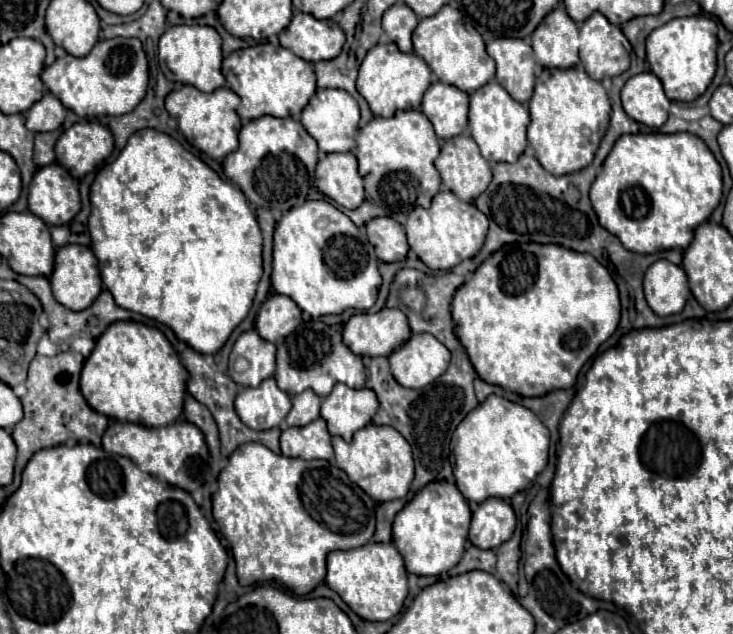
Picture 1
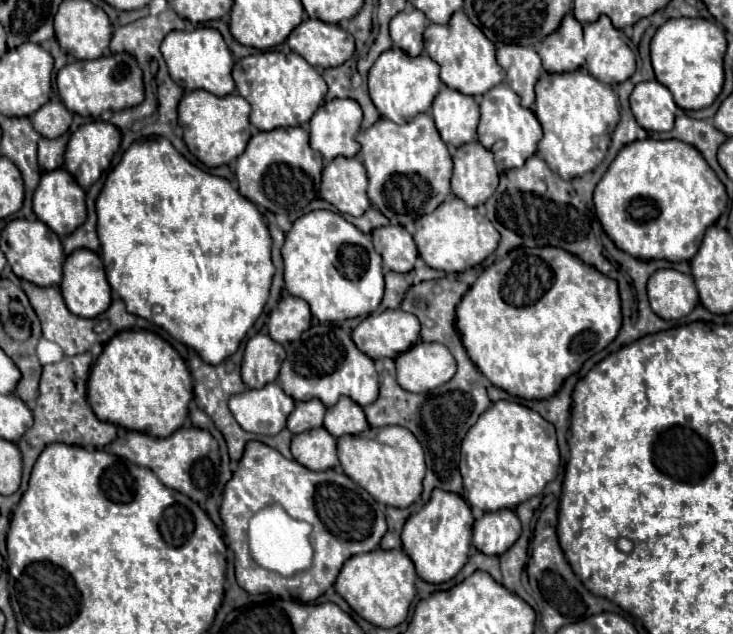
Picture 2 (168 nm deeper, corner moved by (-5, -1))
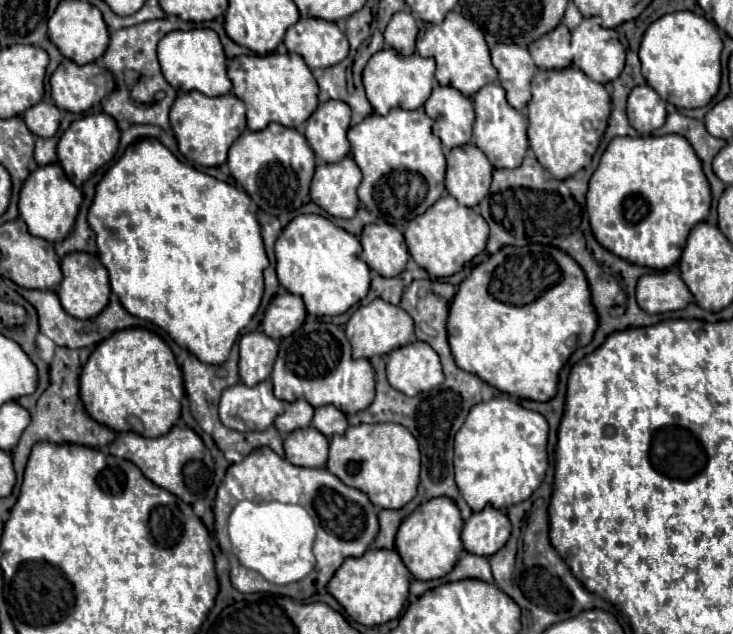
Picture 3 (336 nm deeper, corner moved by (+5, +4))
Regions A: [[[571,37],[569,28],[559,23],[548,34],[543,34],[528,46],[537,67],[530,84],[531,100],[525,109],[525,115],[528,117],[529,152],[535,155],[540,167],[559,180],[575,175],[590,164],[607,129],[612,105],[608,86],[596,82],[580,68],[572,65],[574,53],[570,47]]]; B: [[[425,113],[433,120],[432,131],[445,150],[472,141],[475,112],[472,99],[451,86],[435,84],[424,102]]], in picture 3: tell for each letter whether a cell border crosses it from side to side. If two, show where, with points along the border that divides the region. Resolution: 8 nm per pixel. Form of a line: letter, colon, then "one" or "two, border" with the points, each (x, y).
A: two, border (572, 66), (560, 69), (537, 69)
B: one

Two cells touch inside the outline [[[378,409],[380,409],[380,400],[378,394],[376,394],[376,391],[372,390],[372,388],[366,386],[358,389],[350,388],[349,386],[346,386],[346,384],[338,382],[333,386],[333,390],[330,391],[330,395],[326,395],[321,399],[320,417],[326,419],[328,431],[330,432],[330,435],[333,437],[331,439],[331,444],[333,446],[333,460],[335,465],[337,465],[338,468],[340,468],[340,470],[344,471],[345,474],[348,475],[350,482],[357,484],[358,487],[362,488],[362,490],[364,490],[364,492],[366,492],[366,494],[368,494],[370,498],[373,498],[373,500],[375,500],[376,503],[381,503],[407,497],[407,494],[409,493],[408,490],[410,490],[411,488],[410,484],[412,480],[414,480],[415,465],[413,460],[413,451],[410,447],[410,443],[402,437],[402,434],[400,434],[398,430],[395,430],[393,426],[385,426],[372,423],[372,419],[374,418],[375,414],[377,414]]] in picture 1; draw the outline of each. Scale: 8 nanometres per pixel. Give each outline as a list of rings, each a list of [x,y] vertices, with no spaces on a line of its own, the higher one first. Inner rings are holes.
[[[338,382],[333,386],[330,395],[321,399],[320,417],[326,419],[328,431],[332,437],[342,436],[350,442],[358,430],[372,423],[372,419],[380,409],[380,400],[376,391],[370,387],[350,388],[344,383]]]
[[[371,423],[358,430],[350,442],[342,436],[334,436],[331,444],[335,465],[376,503],[407,497],[415,475],[413,451],[410,443],[393,426]]]

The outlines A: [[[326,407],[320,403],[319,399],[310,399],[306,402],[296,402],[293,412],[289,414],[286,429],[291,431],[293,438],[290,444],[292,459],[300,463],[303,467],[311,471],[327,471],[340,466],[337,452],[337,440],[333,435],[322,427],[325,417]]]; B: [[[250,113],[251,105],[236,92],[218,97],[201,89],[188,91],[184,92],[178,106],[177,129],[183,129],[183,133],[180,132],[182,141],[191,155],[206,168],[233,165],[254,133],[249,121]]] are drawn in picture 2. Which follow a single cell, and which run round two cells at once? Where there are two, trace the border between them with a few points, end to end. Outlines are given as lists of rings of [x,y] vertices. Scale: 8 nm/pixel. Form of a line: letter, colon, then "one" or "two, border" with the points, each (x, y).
A: two, border (321, 426), (307, 430), (293, 434)
B: one

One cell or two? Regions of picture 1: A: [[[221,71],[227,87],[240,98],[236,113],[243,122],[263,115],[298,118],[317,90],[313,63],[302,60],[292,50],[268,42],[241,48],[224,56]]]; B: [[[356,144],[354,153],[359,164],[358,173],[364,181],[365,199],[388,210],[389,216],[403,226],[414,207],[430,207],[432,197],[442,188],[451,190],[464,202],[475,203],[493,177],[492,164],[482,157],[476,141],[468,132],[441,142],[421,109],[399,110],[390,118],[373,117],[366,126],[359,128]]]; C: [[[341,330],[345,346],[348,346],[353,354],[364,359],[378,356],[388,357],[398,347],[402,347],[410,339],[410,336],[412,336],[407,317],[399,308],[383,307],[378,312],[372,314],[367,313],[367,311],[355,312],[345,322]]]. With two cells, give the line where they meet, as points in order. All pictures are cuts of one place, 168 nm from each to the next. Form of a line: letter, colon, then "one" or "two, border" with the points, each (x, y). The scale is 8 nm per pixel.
A: one
B: two, border (442, 142), (440, 151), (434, 161), (442, 187)
C: one

